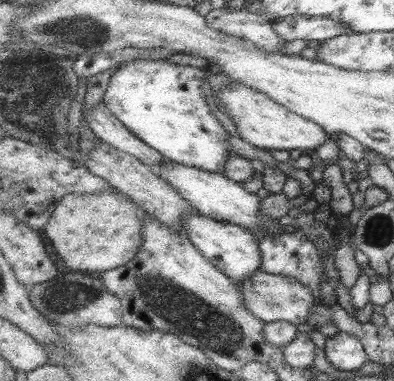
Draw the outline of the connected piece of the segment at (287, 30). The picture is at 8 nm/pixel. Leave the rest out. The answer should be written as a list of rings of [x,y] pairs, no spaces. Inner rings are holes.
[[[289,16],[274,23],[275,32],[287,42],[293,40],[326,41],[340,34],[349,33],[353,29],[340,20],[333,20],[321,16]]]

